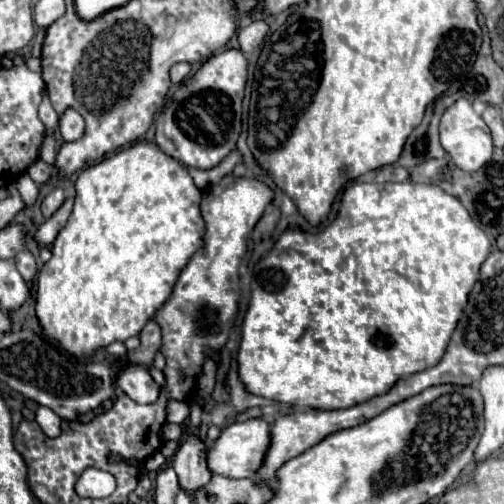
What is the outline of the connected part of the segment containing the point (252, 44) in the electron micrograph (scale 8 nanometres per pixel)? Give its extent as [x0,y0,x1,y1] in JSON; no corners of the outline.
[239,19,269,53]

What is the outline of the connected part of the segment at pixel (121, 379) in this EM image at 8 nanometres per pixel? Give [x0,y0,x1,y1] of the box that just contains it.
[117,363,159,403]

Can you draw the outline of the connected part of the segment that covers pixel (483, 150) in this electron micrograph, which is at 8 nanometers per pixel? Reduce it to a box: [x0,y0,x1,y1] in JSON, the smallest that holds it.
[439,99,493,171]

